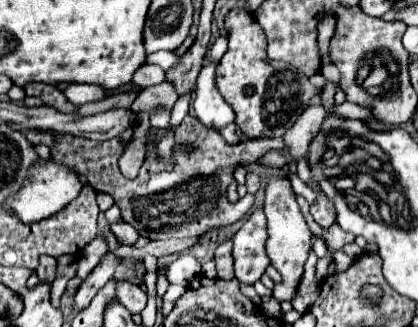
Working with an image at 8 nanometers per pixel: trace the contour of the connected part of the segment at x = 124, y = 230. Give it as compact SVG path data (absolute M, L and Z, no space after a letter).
M123 220L111 224L111 230L113 230L113 234L117 236L117 240L119 240L121 244L135 244L135 242L139 240L137 230L135 230L131 224L123 222Z

